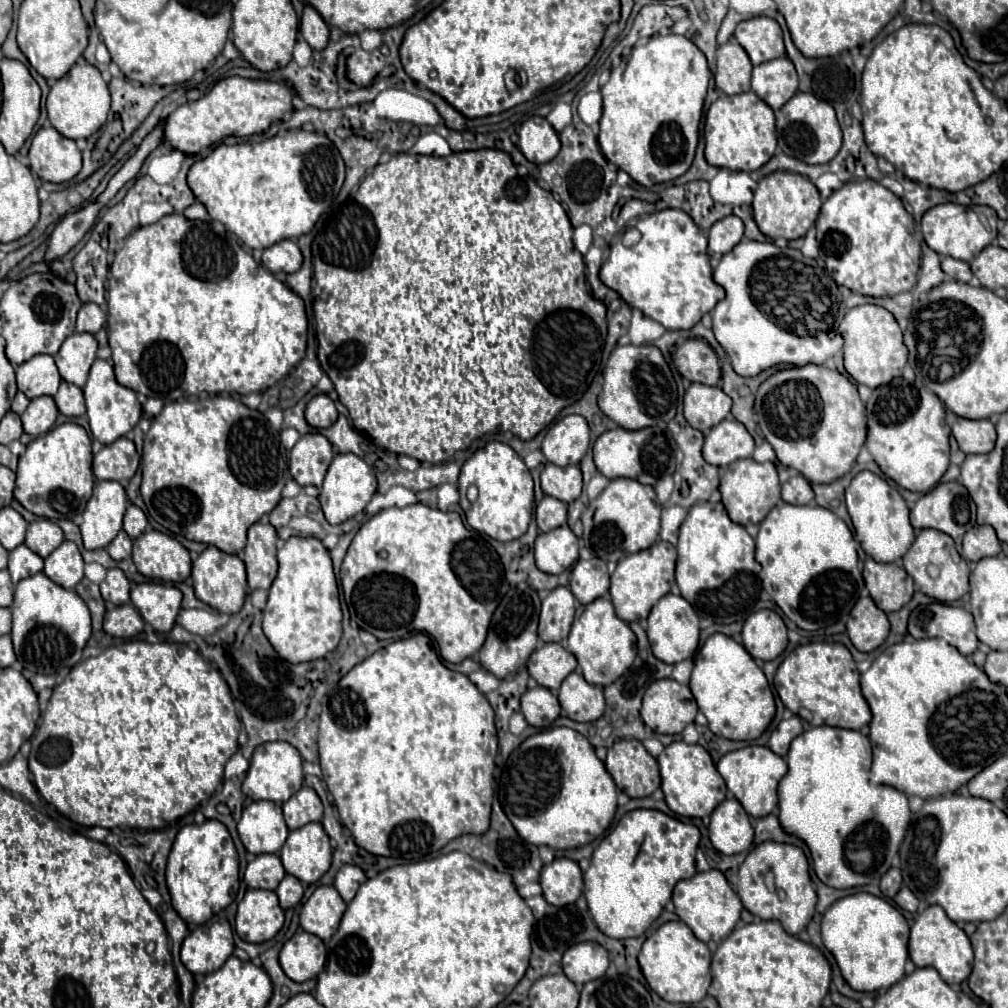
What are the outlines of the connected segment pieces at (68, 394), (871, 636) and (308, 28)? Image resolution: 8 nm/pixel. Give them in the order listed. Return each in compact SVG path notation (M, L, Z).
M62 381L58 393L54 395L54 401L56 401L58 411L62 415L66 415L66 417L80 417L80 415L86 413L82 389L76 387L76 385L72 385L72 383Z
M862 595L852 607L846 633L858 651L874 651L888 637L890 623L884 611L880 611L868 595Z
M306 5L304 13L302 13L302 21L300 21L300 35L304 37L304 41L314 49L314 51L322 51L328 45L328 25L324 23L324 19L318 15L318 11L314 11L314 7Z

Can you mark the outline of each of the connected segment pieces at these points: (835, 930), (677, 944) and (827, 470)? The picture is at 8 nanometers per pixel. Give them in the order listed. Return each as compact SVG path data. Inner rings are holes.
M856 893L838 899L822 917L822 941L834 955L842 977L854 991L872 993L888 989L902 979L908 959L908 935L910 927L902 913L888 901L870 893Z
M682 921L664 923L650 935L638 955L640 969L654 993L670 1003L698 1003L706 997L710 987L710 951L694 937L690 927Z
M820 365L790 367L768 377L756 393L754 413L764 439L776 451L778 461L800 471L810 483L832 483L846 475L866 441L866 411L858 397L856 385L850 383L842 373Z

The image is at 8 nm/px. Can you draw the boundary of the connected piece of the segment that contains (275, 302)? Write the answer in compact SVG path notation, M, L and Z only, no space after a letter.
M172 213L162 217L158 223L152 223L148 227L140 227L134 233L130 233L122 245L122 249L116 253L116 259L110 267L108 275L108 341L112 349L112 363L116 371L116 381L124 387L130 387L136 393L142 393L146 397L164 399L168 403L180 401L184 397L192 397L198 393L262 393L274 383L278 383L282 377L290 373L292 367L298 365L298 361L304 357L306 351L306 329L308 319L304 311L304 301L288 289L282 281L278 281L270 271L266 271L262 265L256 265L250 253L246 253L238 241L236 235L228 233L222 223L218 221L188 221L180 213Z

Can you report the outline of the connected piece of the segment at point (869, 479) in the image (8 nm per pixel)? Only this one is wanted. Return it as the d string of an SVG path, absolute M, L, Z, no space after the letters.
M860 471L846 489L846 507L852 517L856 539L860 541L864 553L874 561L892 563L910 549L915 534L908 521L908 505L902 495L880 475Z

